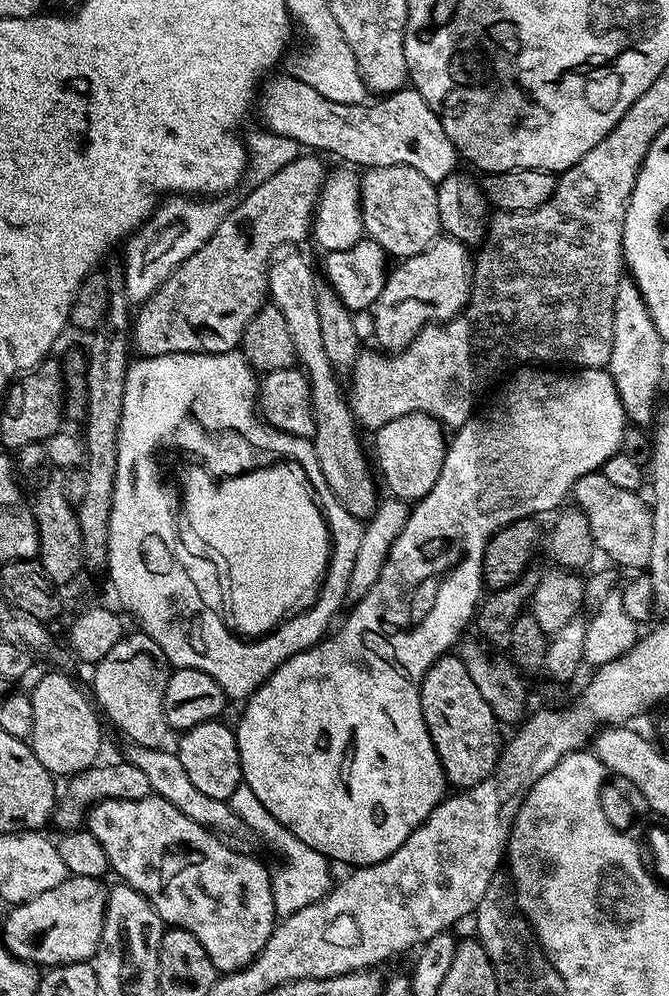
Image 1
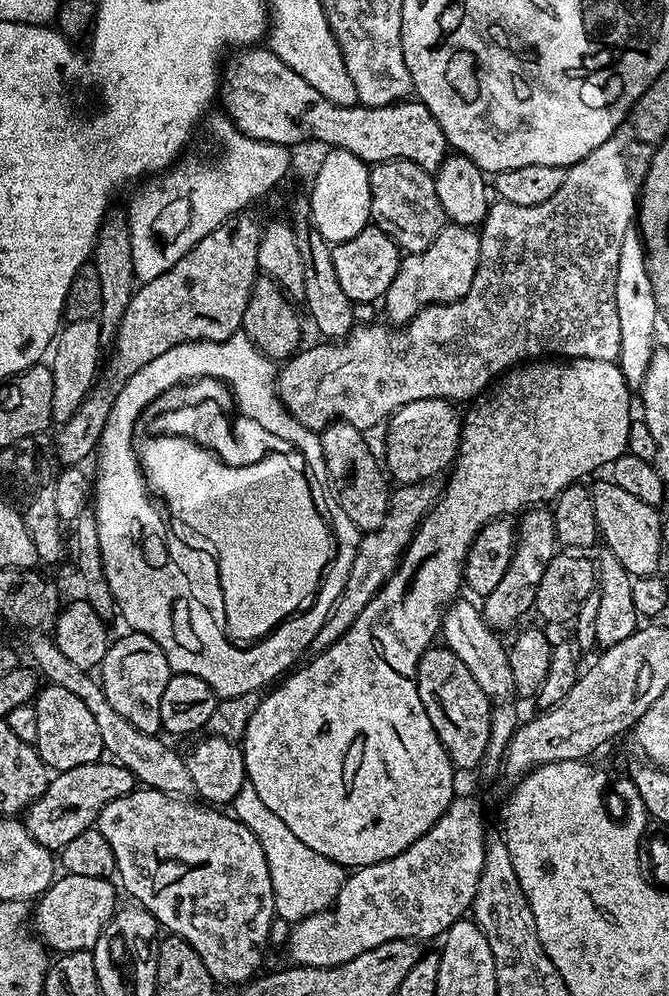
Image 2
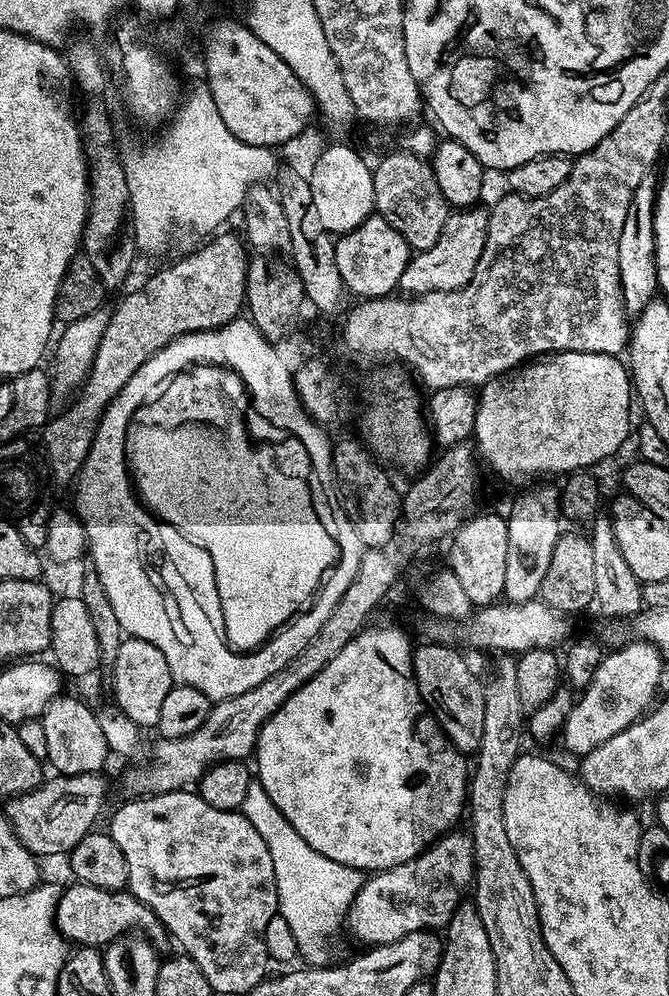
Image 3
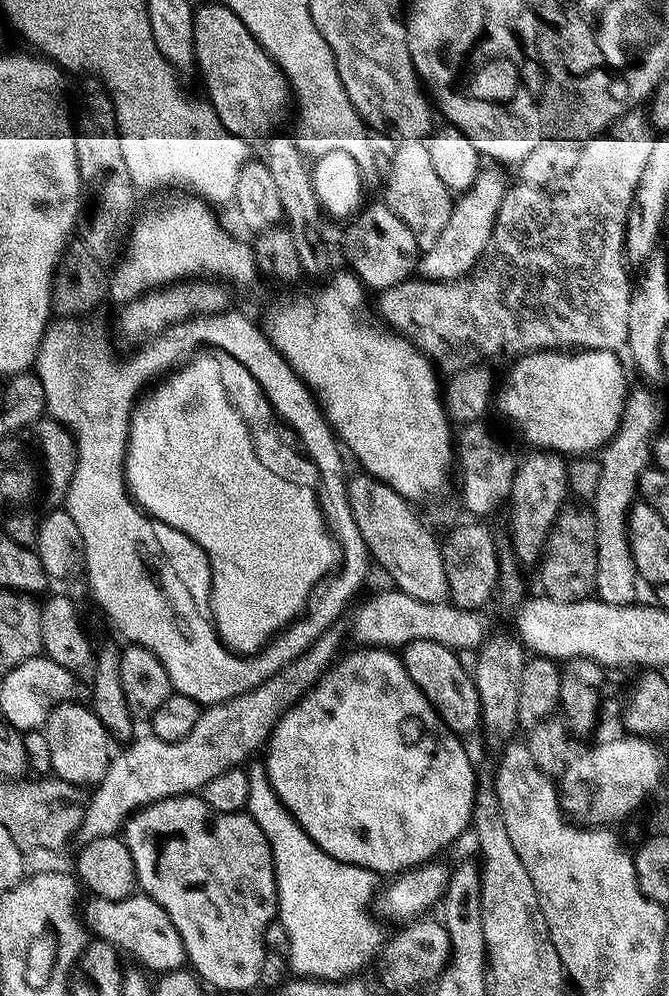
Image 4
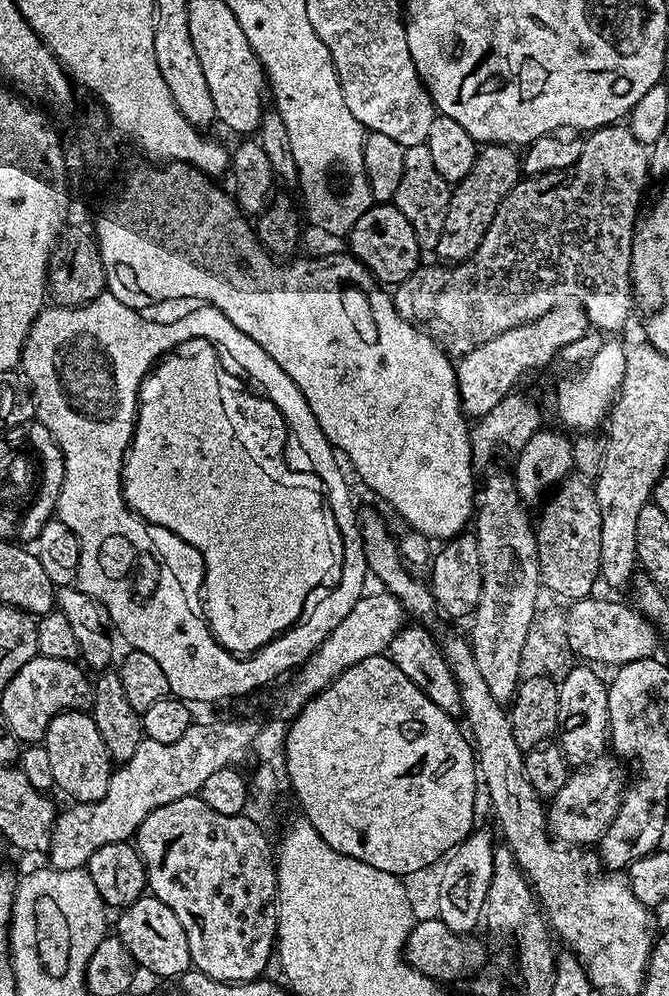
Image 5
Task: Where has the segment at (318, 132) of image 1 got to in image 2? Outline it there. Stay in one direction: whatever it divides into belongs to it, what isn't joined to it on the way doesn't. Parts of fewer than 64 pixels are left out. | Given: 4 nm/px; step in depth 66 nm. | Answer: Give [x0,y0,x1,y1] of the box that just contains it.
[218,46,450,173]

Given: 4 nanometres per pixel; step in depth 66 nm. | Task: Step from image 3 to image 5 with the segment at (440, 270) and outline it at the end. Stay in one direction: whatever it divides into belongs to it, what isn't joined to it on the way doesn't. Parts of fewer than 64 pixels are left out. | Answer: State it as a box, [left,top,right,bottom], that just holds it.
[435,144,522,262]

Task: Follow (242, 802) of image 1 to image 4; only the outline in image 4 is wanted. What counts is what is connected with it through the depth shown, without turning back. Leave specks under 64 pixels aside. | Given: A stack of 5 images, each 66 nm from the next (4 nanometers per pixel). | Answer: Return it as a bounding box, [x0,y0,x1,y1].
[246,759,386,980]

